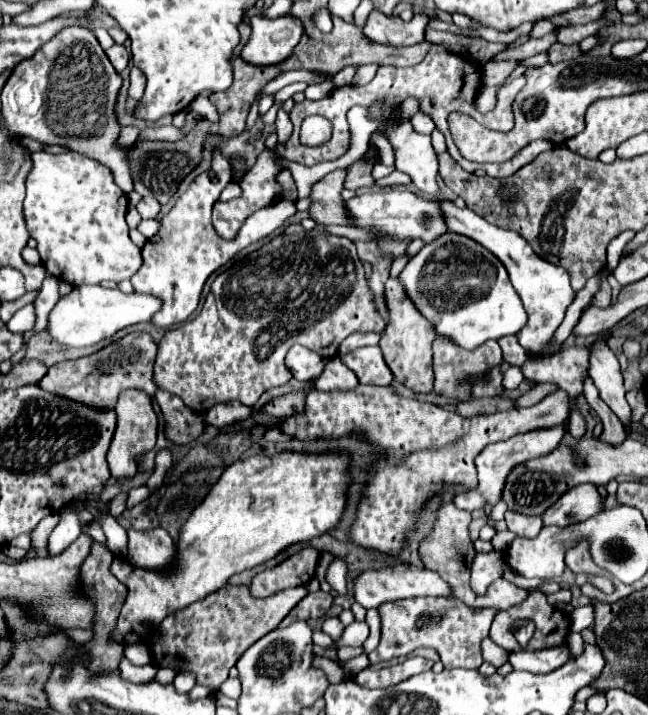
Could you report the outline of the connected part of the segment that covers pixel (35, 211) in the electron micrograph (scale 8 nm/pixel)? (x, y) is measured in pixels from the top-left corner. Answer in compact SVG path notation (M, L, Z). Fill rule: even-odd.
M36 151L30 153L32 167L26 177L26 199L24 199L24 217L30 231L30 237L36 239L38 251L42 257L42 265L60 281L80 287L80 285L98 285L102 281L120 283L130 279L142 265L140 249L128 237L126 211L128 197L114 183L112 171L92 161L80 153L46 153Z

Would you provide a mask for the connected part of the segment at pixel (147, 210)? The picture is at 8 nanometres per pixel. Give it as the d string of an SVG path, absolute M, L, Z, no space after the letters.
M144 197L136 209L142 215L142 219L154 219L160 213L160 203L152 197Z

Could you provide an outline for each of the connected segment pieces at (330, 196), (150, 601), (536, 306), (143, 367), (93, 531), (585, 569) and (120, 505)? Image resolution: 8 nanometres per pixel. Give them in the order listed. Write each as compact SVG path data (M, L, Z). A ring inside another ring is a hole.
M336 169L320 179L312 187L312 209L310 215L320 225L346 225L352 227L352 219L346 213L346 203L342 199L342 183L348 169Z
M276 451L274 455L254 455L244 461L232 463L212 487L210 495L190 513L186 525L182 527L182 537L176 547L178 561L170 573L160 575L156 571L146 571L130 565L122 557L114 559L112 573L128 587L128 597L118 617L114 639L122 645L142 641L150 633L150 627L158 627L168 613L174 613L198 599L204 599L208 593L220 589L234 573L258 567L274 559L280 551L294 543L308 543L314 537L322 537L334 531L346 509L346 491L352 485L352 475L348 473L348 467L350 455L346 451Z
M438 199L440 209L444 213L444 223L450 231L456 231L460 235L472 237L474 241L480 241L480 245L484 245L488 251L492 251L506 267L510 281L514 285L514 289L520 293L524 309L528 313L528 323L516 333L518 343L530 353L530 355L540 355L544 351L550 349L554 331L560 327L568 305L574 301L576 291L570 285L570 275L566 269L552 265L544 259L540 259L532 247L524 241L524 237L520 237L516 231L508 231L508 229L500 229L492 223L488 223L486 219L480 219L472 209L458 209L452 201L448 199Z
M130 333L124 339L110 343L108 347L104 347L102 351L90 357L52 365L44 375L40 387L60 397L68 397L74 401L84 401L100 407L116 405L116 399L122 389L142 389L150 397L154 397L156 391L156 383L152 379L154 359L156 359L156 343L152 341L152 337L148 333Z
M93 521L88 525L83 525L81 530L83 533L91 536L95 541L107 546L106 536L98 522Z
M584 539L580 543L576 543L572 549L568 549L568 553L566 553L566 567L572 569L574 573L602 575L600 567L594 565L594 561L590 557L590 543L584 541Z
M118 493L116 497L110 499L110 513L112 513L114 517L122 515L122 511L126 509L126 499L128 499L128 493Z

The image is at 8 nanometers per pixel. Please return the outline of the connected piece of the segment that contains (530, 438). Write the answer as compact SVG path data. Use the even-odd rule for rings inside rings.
M560 423L560 425L554 425L554 427L544 427L544 429L534 429L534 431L528 431L528 433L518 433L506 441L498 441L498 443L490 443L488 447L484 447L484 451L476 457L476 469L478 474L478 487L462 493L458 491L454 495L454 505L458 509L466 509L466 511L476 511L476 509L482 509L486 503L490 505L496 505L500 499L502 499L502 489L504 489L504 483L506 483L506 477L508 473L520 465L520 463L526 463L530 459L536 459L536 457L542 457L546 453L552 453L562 437L566 435L566 423Z

